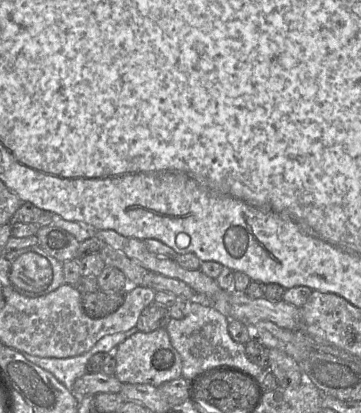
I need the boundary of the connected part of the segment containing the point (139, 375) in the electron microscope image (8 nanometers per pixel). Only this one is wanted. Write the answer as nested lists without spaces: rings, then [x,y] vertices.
[[[165,328],[145,333],[137,331],[113,351],[116,360],[115,377],[122,384],[150,384],[160,387],[182,376],[182,359],[172,346]]]

